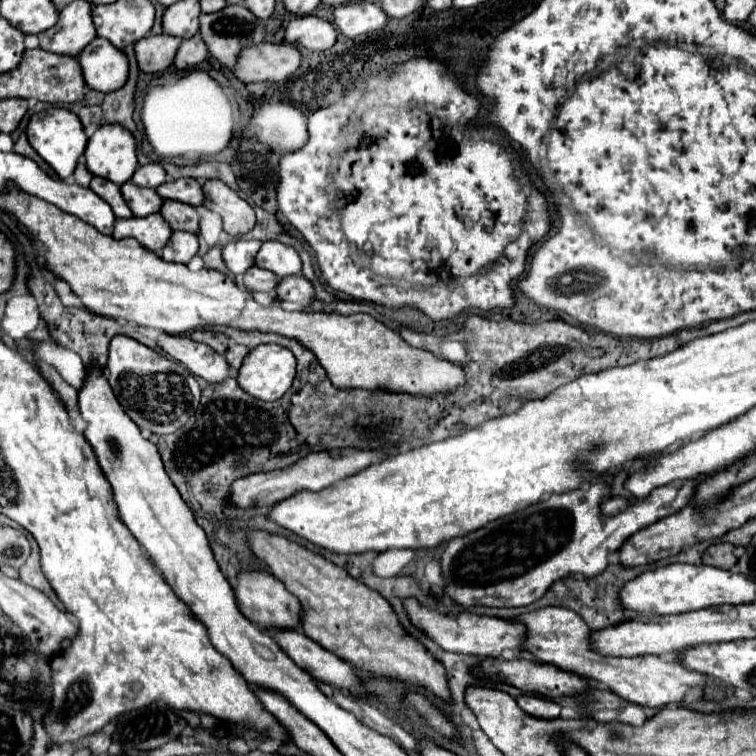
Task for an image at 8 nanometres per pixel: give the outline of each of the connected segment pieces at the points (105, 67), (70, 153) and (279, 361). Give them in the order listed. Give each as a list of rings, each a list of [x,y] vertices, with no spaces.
[[[94,38],[80,54],[78,62],[82,66],[82,76],[88,88],[108,94],[126,84],[128,60],[126,56],[110,46],[106,38]]]
[[[48,108],[48,110],[42,110],[40,114],[34,114],[28,122],[26,136],[28,136],[30,146],[38,152],[38,156],[44,162],[48,162],[52,166],[52,170],[58,174],[60,180],[66,180],[66,178],[72,176],[80,156],[84,154],[86,142],[88,142],[76,114],[72,114],[64,108]]]
[[[260,344],[244,358],[236,382],[258,400],[278,400],[292,386],[296,358],[278,344]]]

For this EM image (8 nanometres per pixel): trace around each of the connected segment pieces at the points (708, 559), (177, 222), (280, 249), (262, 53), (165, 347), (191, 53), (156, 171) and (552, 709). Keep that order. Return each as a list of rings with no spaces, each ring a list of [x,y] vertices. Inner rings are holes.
[[[712,544],[704,554],[702,554],[702,564],[716,566],[722,570],[734,570],[738,558],[734,554],[732,544]]]
[[[164,200],[164,206],[162,206],[160,214],[172,230],[184,230],[184,232],[192,232],[192,234],[198,234],[198,230],[200,230],[198,228],[200,216],[198,216],[196,208],[190,206],[190,204]]]
[[[264,242],[254,258],[254,266],[274,272],[276,276],[292,276],[300,274],[302,262],[294,248],[282,244],[282,242]]]
[[[264,42],[262,46],[248,46],[238,54],[238,62],[234,64],[234,76],[242,82],[282,82],[286,80],[302,62],[302,56],[294,44],[270,44]]]
[[[162,334],[158,336],[156,344],[166,356],[182,362],[192,374],[204,378],[206,382],[222,382],[230,376],[230,366],[224,356],[206,344],[190,340],[188,336]]]
[[[196,34],[194,38],[184,40],[184,42],[180,44],[178,54],[176,54],[176,58],[174,58],[174,66],[180,68],[180,70],[182,70],[182,68],[192,68],[192,66],[204,62],[206,58],[208,58],[208,48],[206,48],[206,44],[202,42],[200,34]]]
[[[146,164],[134,172],[130,182],[142,188],[158,188],[160,184],[164,184],[164,180],[166,180],[166,172],[160,164]]]
[[[518,696],[516,698],[518,706],[530,714],[530,716],[536,716],[536,718],[546,718],[546,720],[552,720],[552,718],[558,718],[560,716],[560,706],[552,700],[544,700],[540,696]]]

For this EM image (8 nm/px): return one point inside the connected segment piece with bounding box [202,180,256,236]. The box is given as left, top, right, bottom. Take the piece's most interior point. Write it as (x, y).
(238, 217)

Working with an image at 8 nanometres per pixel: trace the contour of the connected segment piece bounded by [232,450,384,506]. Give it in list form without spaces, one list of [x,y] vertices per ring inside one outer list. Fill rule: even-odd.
[[[348,450],[346,456],[330,456],[326,452],[318,452],[318,454],[308,454],[304,458],[300,458],[296,464],[282,468],[282,470],[272,470],[272,472],[258,472],[258,474],[250,474],[246,478],[240,478],[232,484],[232,502],[236,502],[238,506],[262,506],[262,504],[276,504],[280,500],[286,500],[298,492],[304,490],[324,490],[330,484],[352,476],[356,472],[360,472],[362,468],[370,466],[374,462],[374,456],[384,458],[384,454],[374,454],[374,452],[358,452],[358,450]]]

